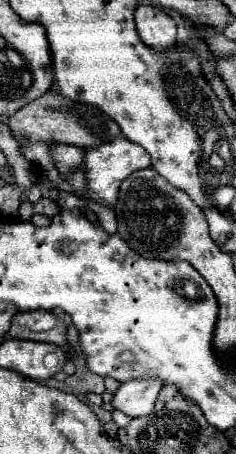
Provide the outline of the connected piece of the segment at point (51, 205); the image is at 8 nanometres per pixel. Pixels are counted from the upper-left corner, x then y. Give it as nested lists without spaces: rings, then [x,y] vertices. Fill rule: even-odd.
[[[40,198],[36,204],[34,204],[34,212],[36,214],[46,214],[46,216],[56,216],[60,212],[60,206],[56,200],[50,200],[50,198]]]

